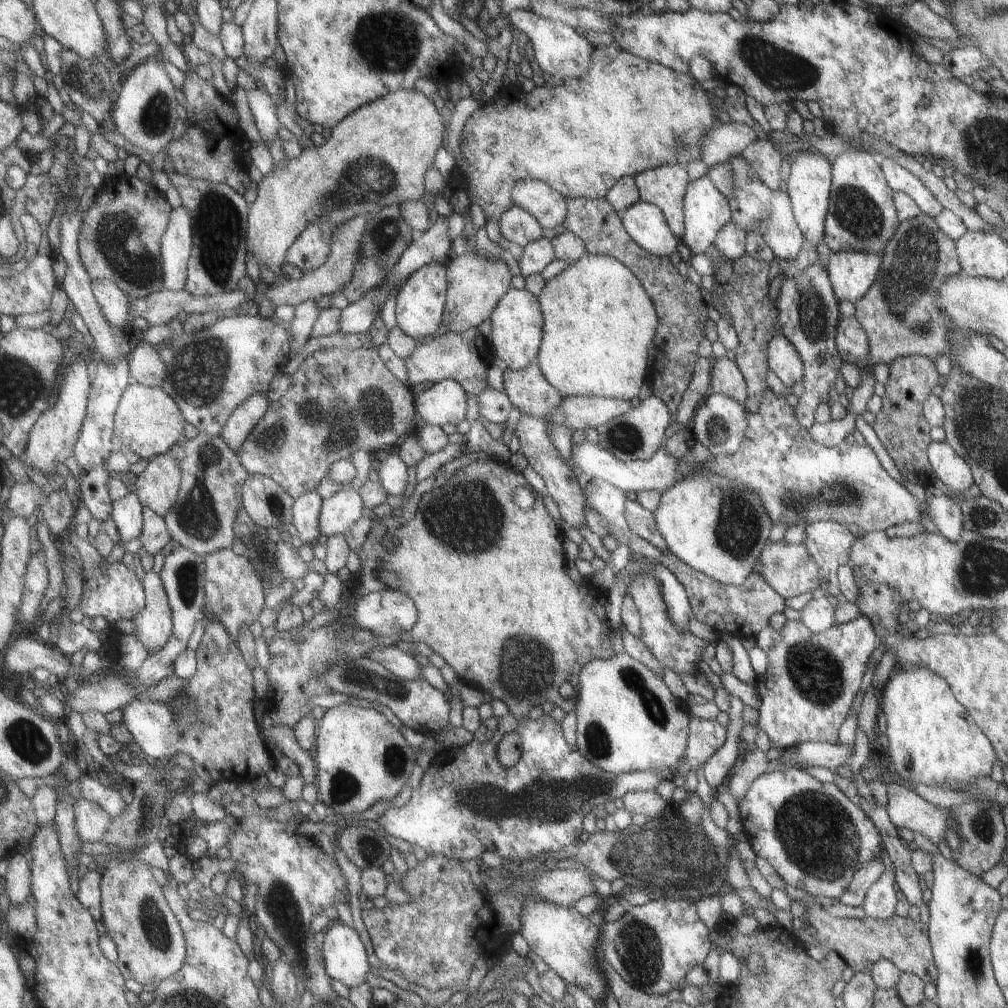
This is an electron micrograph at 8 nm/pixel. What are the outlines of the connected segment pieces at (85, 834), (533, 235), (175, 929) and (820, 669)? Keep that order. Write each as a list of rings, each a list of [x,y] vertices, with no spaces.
[[[79,797],[73,810],[78,835],[84,841],[101,842],[113,817],[100,804]]]
[[[517,205],[512,206],[501,217],[499,225],[502,238],[523,249],[534,240],[540,239],[543,233],[536,218]]]
[[[113,855],[106,864],[108,872],[103,875],[103,924],[108,934],[115,940],[119,948],[118,967],[126,979],[135,979],[141,984],[158,985],[164,980],[177,975],[185,967],[189,959],[189,950],[185,931],[182,929],[177,913],[172,909],[166,894],[156,876],[148,870],[149,864],[135,858],[122,858]]]
[[[865,615],[848,623],[830,626],[825,632],[815,634],[799,621],[786,620],[780,630],[767,625],[755,637],[756,647],[767,652],[766,672],[758,675],[753,686],[760,697],[758,728],[770,738],[771,747],[786,749],[794,744],[821,741],[836,743],[840,728],[850,715],[854,698],[860,696],[860,687],[868,658],[879,645],[879,637],[871,620]]]

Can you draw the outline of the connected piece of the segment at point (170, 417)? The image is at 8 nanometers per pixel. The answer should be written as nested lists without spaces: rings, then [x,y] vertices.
[[[135,383],[131,384],[126,390],[122,398],[122,403],[118,408],[115,417],[115,439],[118,439],[126,448],[130,448],[130,451],[140,455],[141,459],[151,460],[154,456],[170,452],[176,446],[176,442],[182,444],[188,440],[183,436],[184,428],[188,424],[182,415],[178,402],[168,392],[165,392],[162,387],[152,387],[143,383]]]

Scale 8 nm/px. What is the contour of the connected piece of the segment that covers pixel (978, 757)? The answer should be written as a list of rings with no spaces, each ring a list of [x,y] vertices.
[[[896,664],[881,692],[879,708],[888,725],[885,734],[888,735],[889,752],[886,759],[901,779],[956,791],[962,790],[962,784],[966,782],[974,784],[976,777],[990,776],[994,761],[998,760],[992,744],[975,726],[966,708],[956,701],[944,678],[925,667]]]

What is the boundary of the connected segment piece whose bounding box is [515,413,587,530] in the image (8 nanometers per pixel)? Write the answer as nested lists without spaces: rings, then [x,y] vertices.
[[[522,413],[518,424],[516,424],[516,435],[520,439],[520,454],[522,454],[526,463],[544,480],[551,500],[554,500],[560,511],[562,521],[570,525],[570,527],[579,530],[585,523],[585,507],[587,501],[583,494],[583,489],[577,482],[570,470],[569,462],[561,458],[560,453],[553,444],[550,444],[547,438],[547,424],[550,422],[548,418],[532,417],[531,415]]]

